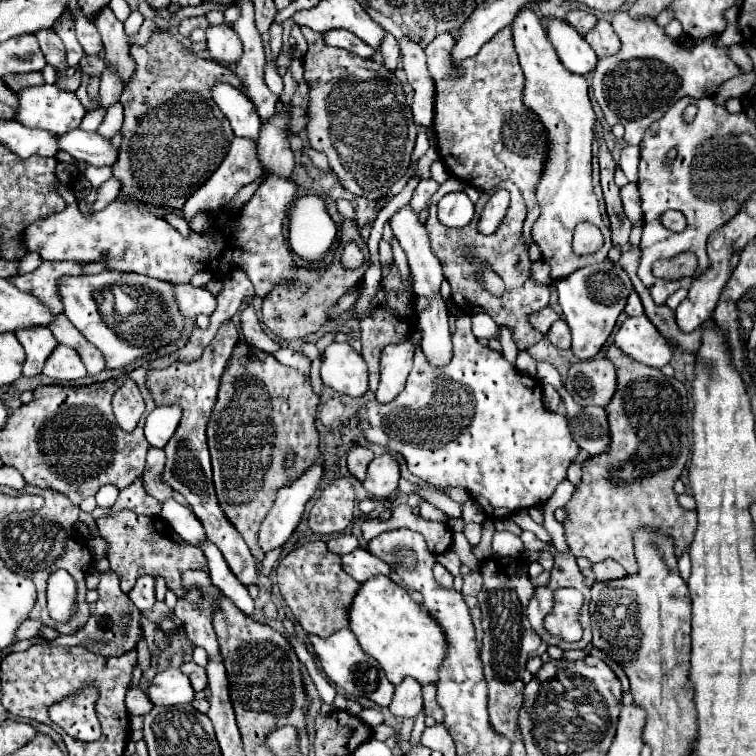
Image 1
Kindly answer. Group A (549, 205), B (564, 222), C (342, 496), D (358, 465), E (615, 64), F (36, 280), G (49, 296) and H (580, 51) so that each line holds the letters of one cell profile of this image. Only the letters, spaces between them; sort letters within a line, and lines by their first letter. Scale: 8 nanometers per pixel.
A B
C
D
E
F G
H

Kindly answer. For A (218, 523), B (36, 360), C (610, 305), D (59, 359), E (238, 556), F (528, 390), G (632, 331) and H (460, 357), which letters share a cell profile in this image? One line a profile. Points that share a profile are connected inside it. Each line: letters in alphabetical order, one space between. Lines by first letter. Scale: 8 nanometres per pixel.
A E
B
C
D
F H
G

